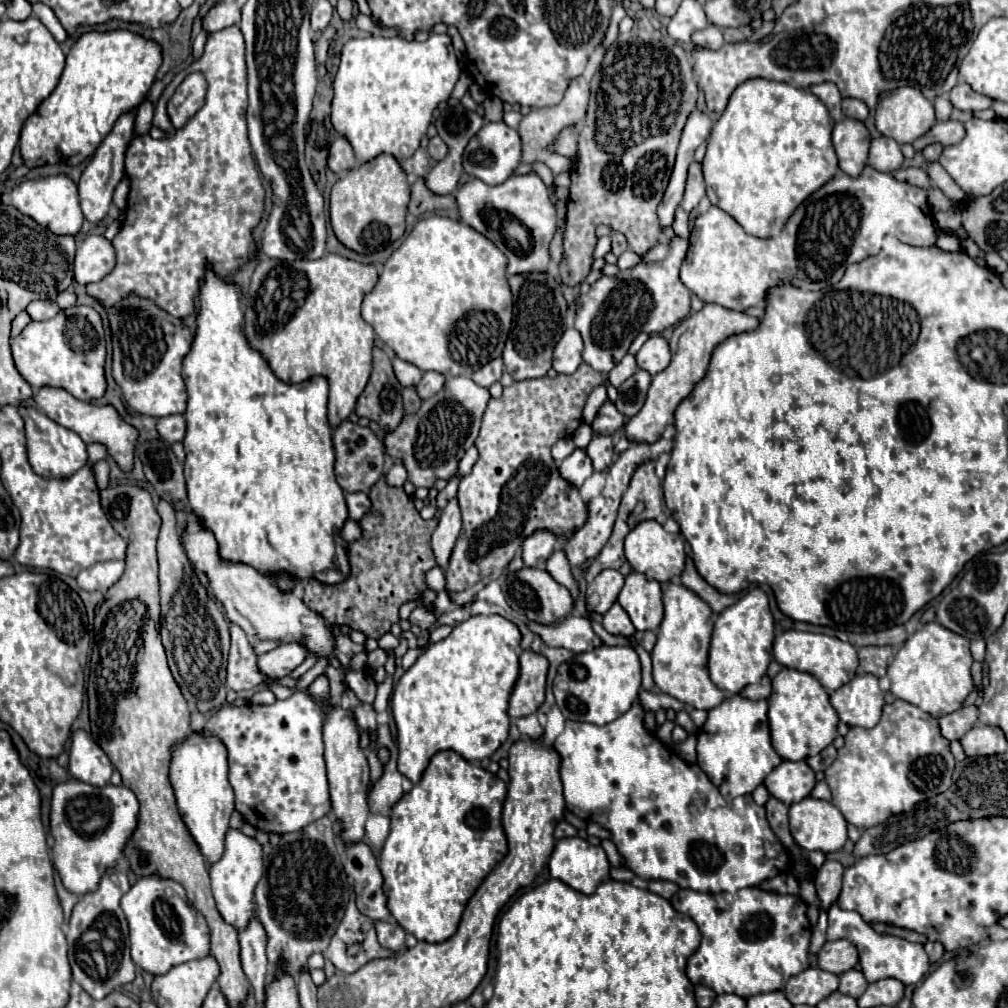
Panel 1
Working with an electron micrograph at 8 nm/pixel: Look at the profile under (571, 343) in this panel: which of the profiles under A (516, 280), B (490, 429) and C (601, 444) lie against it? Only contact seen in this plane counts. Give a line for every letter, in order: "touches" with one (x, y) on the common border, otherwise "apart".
A: touches (556, 345)
B: touches (573, 371)
C: apart

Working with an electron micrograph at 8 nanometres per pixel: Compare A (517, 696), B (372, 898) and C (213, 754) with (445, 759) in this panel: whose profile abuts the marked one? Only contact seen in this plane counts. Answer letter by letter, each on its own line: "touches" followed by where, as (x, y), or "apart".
A: apart
B: touches (382, 888)
C: apart

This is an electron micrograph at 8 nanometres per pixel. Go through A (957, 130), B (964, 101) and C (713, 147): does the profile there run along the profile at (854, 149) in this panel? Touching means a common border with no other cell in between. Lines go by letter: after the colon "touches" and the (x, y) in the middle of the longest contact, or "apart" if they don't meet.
A: apart
B: apart
C: touches (833, 147)

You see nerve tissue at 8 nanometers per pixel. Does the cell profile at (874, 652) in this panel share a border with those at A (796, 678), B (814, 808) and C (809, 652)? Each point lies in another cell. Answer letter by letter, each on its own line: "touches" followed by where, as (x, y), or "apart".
A: apart
B: apart
C: touches (858, 661)

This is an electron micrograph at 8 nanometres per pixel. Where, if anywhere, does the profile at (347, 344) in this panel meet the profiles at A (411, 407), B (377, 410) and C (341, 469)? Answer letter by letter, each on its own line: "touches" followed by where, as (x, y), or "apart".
A: apart
B: touches (368, 378)
C: touches (339, 425)

